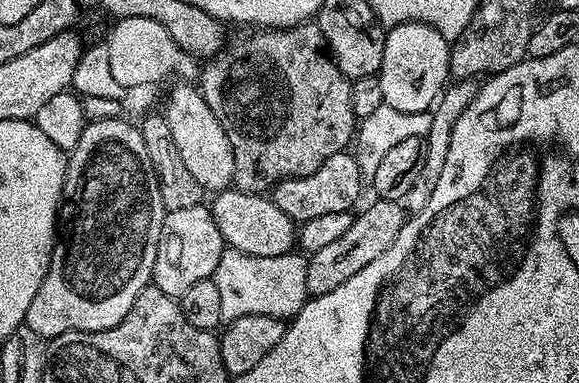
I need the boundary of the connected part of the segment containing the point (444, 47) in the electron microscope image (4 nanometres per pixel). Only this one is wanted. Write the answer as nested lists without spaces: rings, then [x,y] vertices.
[[[401,23],[386,31],[384,41],[384,61],[378,70],[378,80],[384,89],[384,104],[392,109],[400,109],[400,113],[420,113],[430,111],[438,102],[438,96],[447,86],[450,74],[451,40],[444,38],[432,25],[427,23]]]

